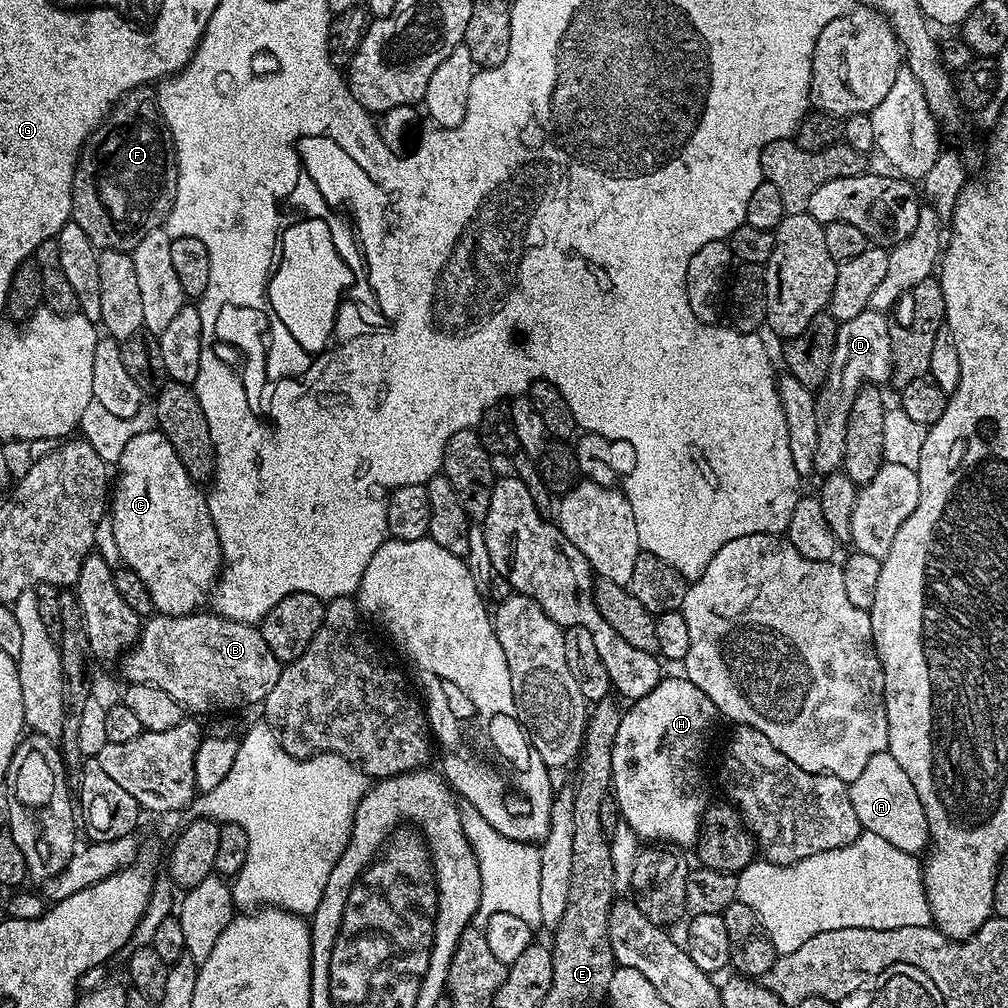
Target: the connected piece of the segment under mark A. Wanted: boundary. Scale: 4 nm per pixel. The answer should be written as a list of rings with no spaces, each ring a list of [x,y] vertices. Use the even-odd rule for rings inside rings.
[[[887,750],[874,754],[874,758],[866,762],[866,770],[848,784],[848,793],[863,831],[886,838],[886,842],[890,842],[890,846],[898,846],[898,850],[920,854],[927,849],[928,827],[918,790],[914,790],[914,782],[906,778],[906,770],[898,766],[897,760]]]

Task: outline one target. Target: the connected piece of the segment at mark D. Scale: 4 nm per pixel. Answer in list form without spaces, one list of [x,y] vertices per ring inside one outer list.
[[[867,311],[858,314],[849,320],[839,321],[836,329],[836,345],[834,354],[830,358],[830,370],[826,374],[824,383],[815,393],[816,421],[818,422],[818,450],[814,454],[814,469],[821,477],[830,475],[831,472],[841,471],[846,450],[846,426],[850,422],[850,406],[860,389],[866,382],[876,382],[881,376],[884,382],[892,379],[892,328],[888,324],[889,317],[882,312]]]

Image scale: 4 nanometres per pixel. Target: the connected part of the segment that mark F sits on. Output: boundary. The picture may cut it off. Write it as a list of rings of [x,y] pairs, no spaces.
[[[151,87],[134,88],[131,92],[120,97],[112,106],[112,111],[108,113],[103,124],[100,124],[91,134],[88,135],[88,141],[80,149],[80,157],[76,159],[76,169],[72,179],[72,214],[71,223],[82,226],[86,230],[86,238],[90,238],[92,245],[97,250],[118,250],[119,252],[131,253],[133,248],[150,234],[150,230],[163,228],[165,220],[168,219],[170,210],[174,206],[176,197],[176,165],[174,163],[174,149],[172,146],[172,137],[168,134],[168,129],[164,127],[160,119],[160,109],[156,106],[154,92]]]

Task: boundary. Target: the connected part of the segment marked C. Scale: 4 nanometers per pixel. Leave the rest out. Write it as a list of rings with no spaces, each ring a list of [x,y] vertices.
[[[151,430],[138,433],[125,444],[118,461],[120,477],[115,477],[114,491],[110,496],[110,517],[114,537],[118,542],[123,567],[134,570],[150,590],[153,609],[162,616],[189,616],[210,593],[222,571],[218,530],[210,518],[207,495],[201,485],[186,474],[182,458],[170,446],[163,432]]]

